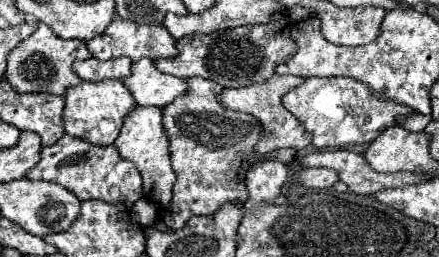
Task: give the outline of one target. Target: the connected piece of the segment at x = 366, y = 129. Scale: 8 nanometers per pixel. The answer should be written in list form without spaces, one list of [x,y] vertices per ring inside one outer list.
[[[309,77],[303,85],[295,87],[283,97],[283,105],[301,123],[305,123],[307,131],[313,135],[313,145],[317,149],[371,143],[387,127],[399,125],[397,117],[409,117],[415,113],[415,109],[385,99],[383,95],[373,93],[367,85],[351,77],[327,77],[327,79]]]

